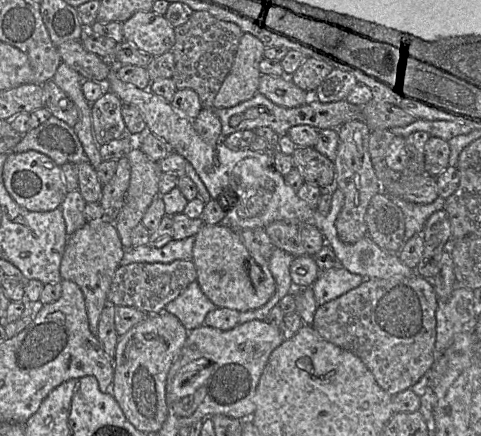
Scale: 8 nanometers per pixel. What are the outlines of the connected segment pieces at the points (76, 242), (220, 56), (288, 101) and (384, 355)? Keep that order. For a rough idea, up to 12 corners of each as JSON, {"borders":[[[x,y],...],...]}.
{"borders":[[[114,222],[67,238],[60,276],[80,287],[96,336],[125,252]],[[206,11],[174,31],[171,79],[202,109],[232,67],[243,32]],[[262,74],[258,92],[282,107],[306,104],[311,94],[289,77]],[[366,278],[313,328],[394,396],[434,363],[429,279]]]}

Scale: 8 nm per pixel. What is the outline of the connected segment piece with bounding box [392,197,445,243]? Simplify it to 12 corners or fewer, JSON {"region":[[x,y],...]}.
{"region":[[392,198],[405,217],[404,243],[422,233],[445,199],[417,204]]}

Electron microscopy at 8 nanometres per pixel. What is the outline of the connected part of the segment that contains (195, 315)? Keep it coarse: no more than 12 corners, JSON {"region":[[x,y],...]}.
{"region":[[196,280],[165,306],[188,332],[216,308]]}

